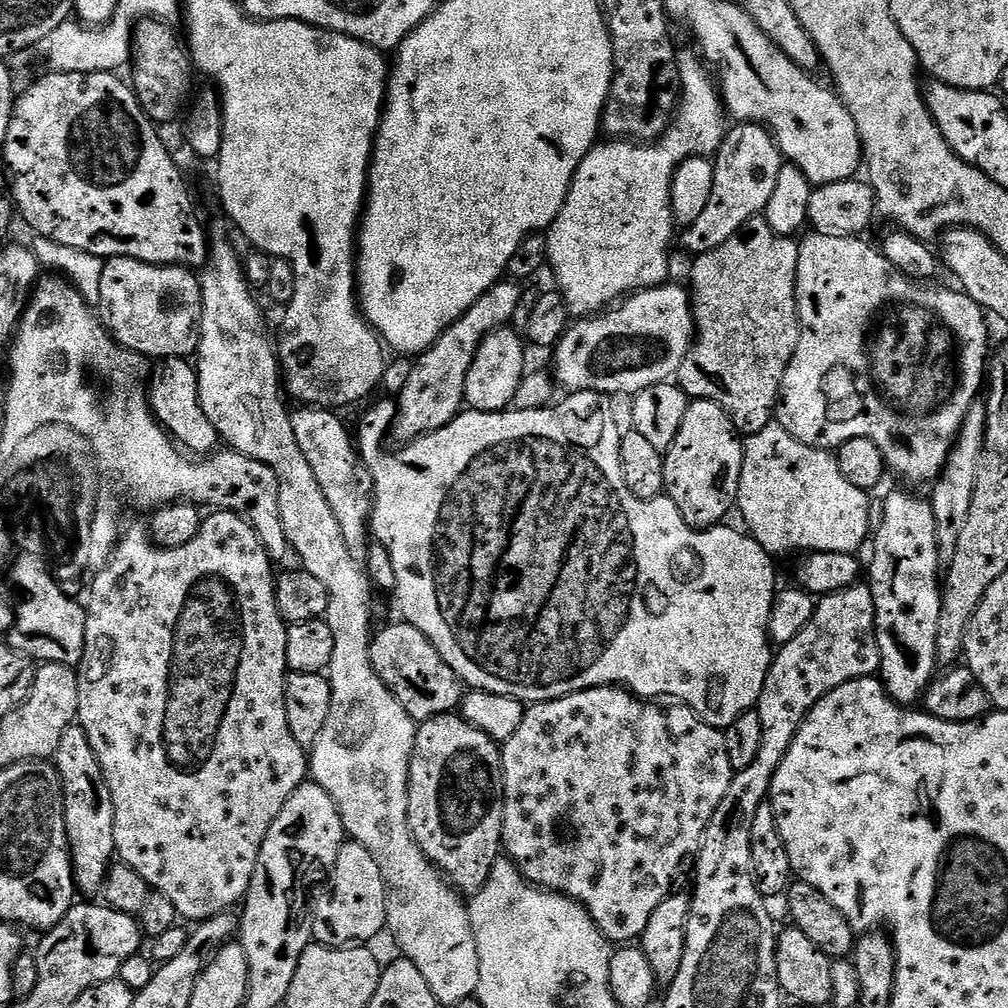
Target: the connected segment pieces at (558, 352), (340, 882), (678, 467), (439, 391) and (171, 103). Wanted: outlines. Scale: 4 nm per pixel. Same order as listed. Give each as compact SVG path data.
M672 283L646 288L599 314L577 319L554 349L555 379L564 383L569 393L599 392L609 398L616 398L616 395L632 398L650 386L671 381L688 359L694 343L694 305L689 289Z
M355 842L345 843L338 854L338 862L330 876L336 903L328 908L328 930L337 945L364 946L380 931L385 931L390 907L388 885L378 866L378 862L362 845Z
M699 398L693 399L688 406L688 413L682 422L682 430L678 430L678 438L674 442L674 446L668 449L664 456L664 487L666 489L667 499L674 501L678 506L678 510L684 515L684 520L691 528L697 530L707 530L709 528L717 527L728 516L728 511L735 509L738 504L738 497L740 494L740 479L742 478L742 466L744 465L744 440L741 433L737 432L735 424L732 423L728 412L722 407L718 406L713 400L702 400Z
M516 282L495 284L458 323L453 324L419 357L410 380L398 393L394 432L401 436L401 441L411 442L429 432L437 432L460 415L466 404L464 387L480 342L488 333L505 327L508 319L519 310L520 288L521 285Z
M142 20L135 25L132 34L131 87L149 116L157 125L165 126L180 116L180 111L190 104L188 95L192 92L192 72L194 65L185 45L171 32L167 23L159 20Z

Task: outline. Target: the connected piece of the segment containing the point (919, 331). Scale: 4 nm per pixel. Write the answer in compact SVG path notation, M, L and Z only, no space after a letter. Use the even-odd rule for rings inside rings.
M864 238L815 239L800 244L798 303L803 317L800 348L794 354L780 387L782 412L784 408L789 420L786 427L795 440L801 440L811 448L825 450L839 449L841 444L854 438L870 438L884 452L885 465L893 473L900 468L896 476L908 482L912 472L904 472L904 468L908 468L908 456L904 456L904 448L896 444L896 428L876 428L876 388L884 388L884 392L896 392L896 396L900 396L908 408L928 408L928 404L936 404L936 400L948 392L948 380L952 380L952 368L948 368L948 336L940 332L937 320L944 314L944 320L954 330L958 330L966 350L962 386L952 404L942 414L922 422L922 472L916 472L912 484L924 486L929 480L935 481L943 473L951 445L960 435L965 418L977 405L976 398L986 378L988 364L990 368L992 353L987 315L961 289L944 286L932 281L932 278L913 278L899 271L879 247L871 248ZM920 302L926 306L936 306L938 313L920 312L920 308L916 308ZM812 316L824 320L824 324L816 324ZM844 319L853 319L852 324L836 324L836 320Z

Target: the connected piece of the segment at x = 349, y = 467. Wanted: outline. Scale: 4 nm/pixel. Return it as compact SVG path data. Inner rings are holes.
M315 406L297 409L291 413L294 436L302 454L306 454L306 462L310 462L310 470L314 470L314 478L318 478L318 486L322 486L322 494L326 494L326 502L330 502L330 510L334 510L334 518L338 518L342 534L349 538L362 535L373 519L374 485L370 470L360 459L353 433L348 433L335 411Z

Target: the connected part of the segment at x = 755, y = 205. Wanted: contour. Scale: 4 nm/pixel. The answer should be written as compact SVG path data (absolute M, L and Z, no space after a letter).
M740 122L729 131L723 148L714 157L712 193L703 212L692 221L684 236L684 244L692 254L709 252L731 236L739 236L751 220L767 213L768 203L786 166L776 138L765 125Z

